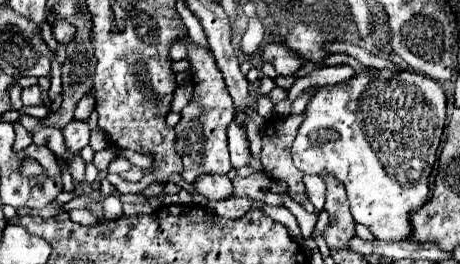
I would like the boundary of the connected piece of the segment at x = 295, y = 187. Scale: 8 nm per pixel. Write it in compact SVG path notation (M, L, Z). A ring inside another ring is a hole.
M287 116L273 118L265 122L263 128L263 148L261 148L261 164L269 178L283 180L287 184L287 194L305 196L303 174L295 170L291 162L291 144L297 136L297 130L303 122L303 116Z

